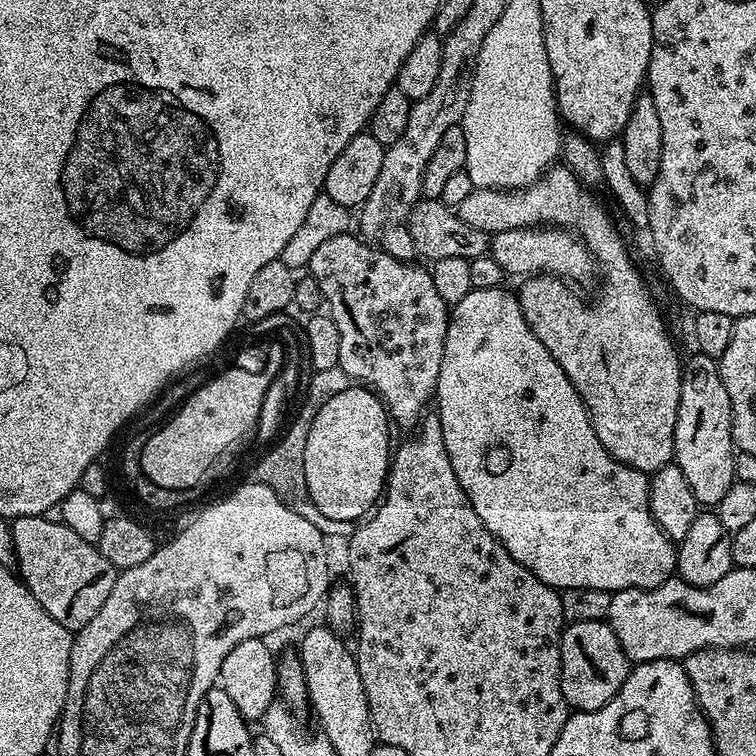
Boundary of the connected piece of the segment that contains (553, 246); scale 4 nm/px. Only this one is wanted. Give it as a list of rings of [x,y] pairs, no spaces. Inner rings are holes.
[[[551,226],[538,228],[515,228],[491,233],[488,252],[502,266],[505,277],[555,276],[565,282],[588,284],[598,272],[598,265],[592,259],[592,252],[574,232]]]

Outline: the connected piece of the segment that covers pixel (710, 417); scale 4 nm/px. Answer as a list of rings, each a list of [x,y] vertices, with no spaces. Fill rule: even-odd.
[[[695,355],[683,361],[680,373],[678,422],[674,426],[674,463],[682,470],[682,474],[686,474],[686,482],[690,482],[690,490],[694,490],[697,505],[715,506],[722,502],[726,490],[730,490],[730,486],[737,481],[734,474],[736,452],[732,443],[730,394],[726,394],[726,386],[722,386],[719,363],[711,356]]]

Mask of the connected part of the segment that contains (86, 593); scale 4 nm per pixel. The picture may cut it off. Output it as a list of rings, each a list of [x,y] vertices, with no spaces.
[[[44,515],[18,516],[11,525],[16,551],[15,567],[20,579],[30,594],[42,602],[50,618],[66,626],[73,634],[79,632],[90,618],[94,618],[94,614],[98,614],[98,610],[102,610],[102,602],[110,598],[118,569],[106,562],[97,545],[86,542],[86,538],[78,538],[70,526],[46,522]]]

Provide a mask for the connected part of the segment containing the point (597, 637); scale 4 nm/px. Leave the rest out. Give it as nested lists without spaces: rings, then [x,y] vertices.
[[[607,619],[594,622],[574,622],[560,633],[560,685],[569,709],[578,712],[597,712],[626,682],[630,671],[628,655],[618,642],[618,634]]]

